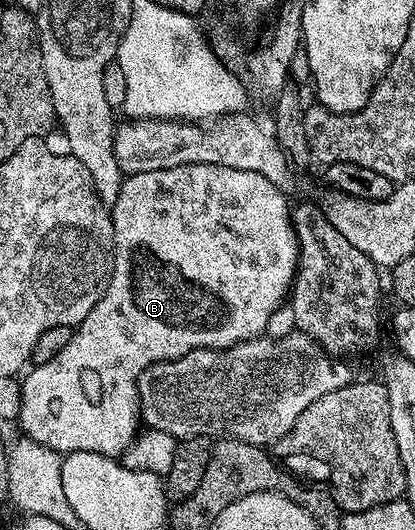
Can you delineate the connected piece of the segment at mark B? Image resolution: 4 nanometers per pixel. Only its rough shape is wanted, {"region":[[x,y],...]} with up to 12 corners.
{"region":[[217,164],[130,175],[113,269],[20,380],[52,451],[120,457],[139,377],[256,339],[291,203]]}

